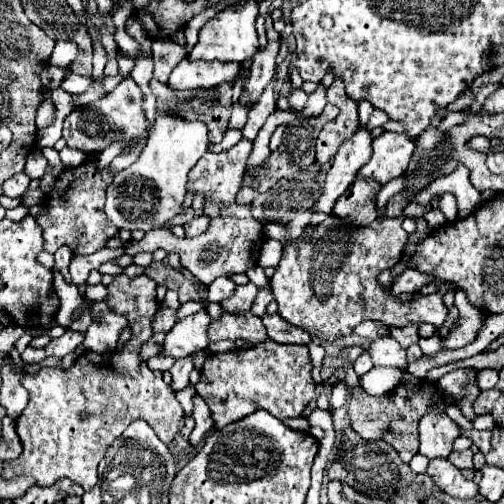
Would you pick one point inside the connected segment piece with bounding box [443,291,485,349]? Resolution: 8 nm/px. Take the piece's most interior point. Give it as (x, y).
(470, 321)

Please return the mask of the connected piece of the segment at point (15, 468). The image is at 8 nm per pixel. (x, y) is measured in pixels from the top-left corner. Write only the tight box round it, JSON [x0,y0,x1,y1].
[5,275,183,491]

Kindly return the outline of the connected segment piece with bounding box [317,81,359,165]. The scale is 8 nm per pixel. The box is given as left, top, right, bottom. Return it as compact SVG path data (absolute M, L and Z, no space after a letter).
M333 81L333 85L327 89L327 101L335 103L339 107L337 119L325 125L317 137L317 163L325 165L329 159L335 157L339 147L353 137L353 133L359 129L359 117L357 117L357 103L347 101L343 97L343 83Z

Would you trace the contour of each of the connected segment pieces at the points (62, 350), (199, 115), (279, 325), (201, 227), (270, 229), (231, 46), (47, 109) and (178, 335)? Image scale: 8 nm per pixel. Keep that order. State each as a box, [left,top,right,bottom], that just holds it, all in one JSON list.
[[45,329,85,357],[151,79,231,143],[261,313,311,343],[183,215,209,237],[263,223,285,243],[189,1,259,63],[37,101,55,129],[159,311,211,357]]

